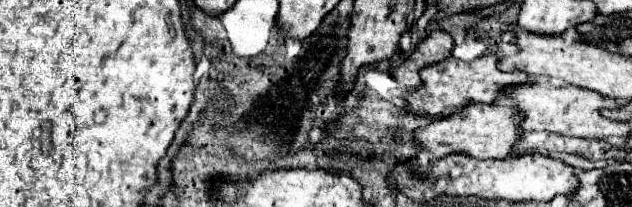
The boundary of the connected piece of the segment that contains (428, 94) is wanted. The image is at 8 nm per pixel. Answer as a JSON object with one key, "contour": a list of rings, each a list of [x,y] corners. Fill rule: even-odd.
{"contour":[[[485,54],[481,58],[475,58],[473,62],[461,62],[457,58],[447,58],[435,66],[427,66],[421,70],[423,86],[419,90],[407,92],[407,110],[415,114],[431,114],[431,116],[451,116],[459,112],[461,108],[473,104],[473,102],[483,102],[483,104],[493,104],[495,100],[503,98],[507,86],[521,86],[535,82],[531,76],[525,72],[501,72],[497,68],[497,56],[495,54]]]}

